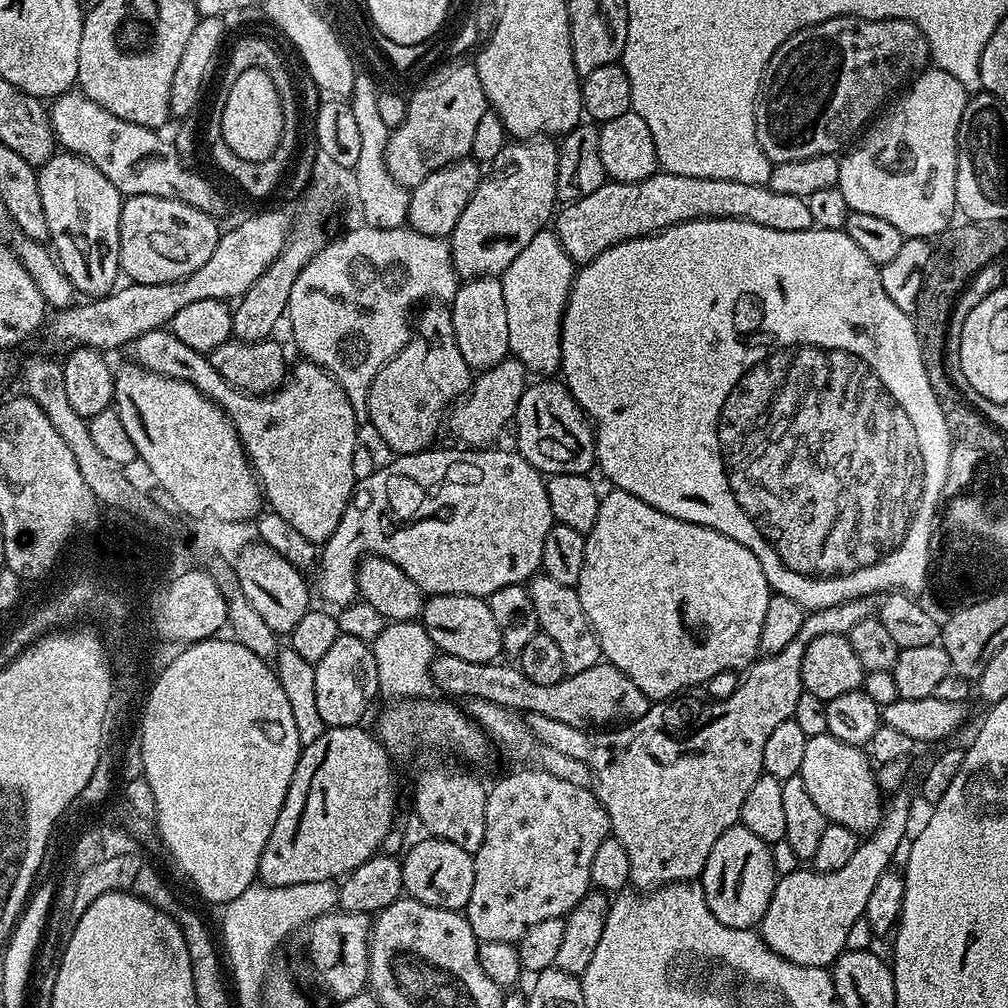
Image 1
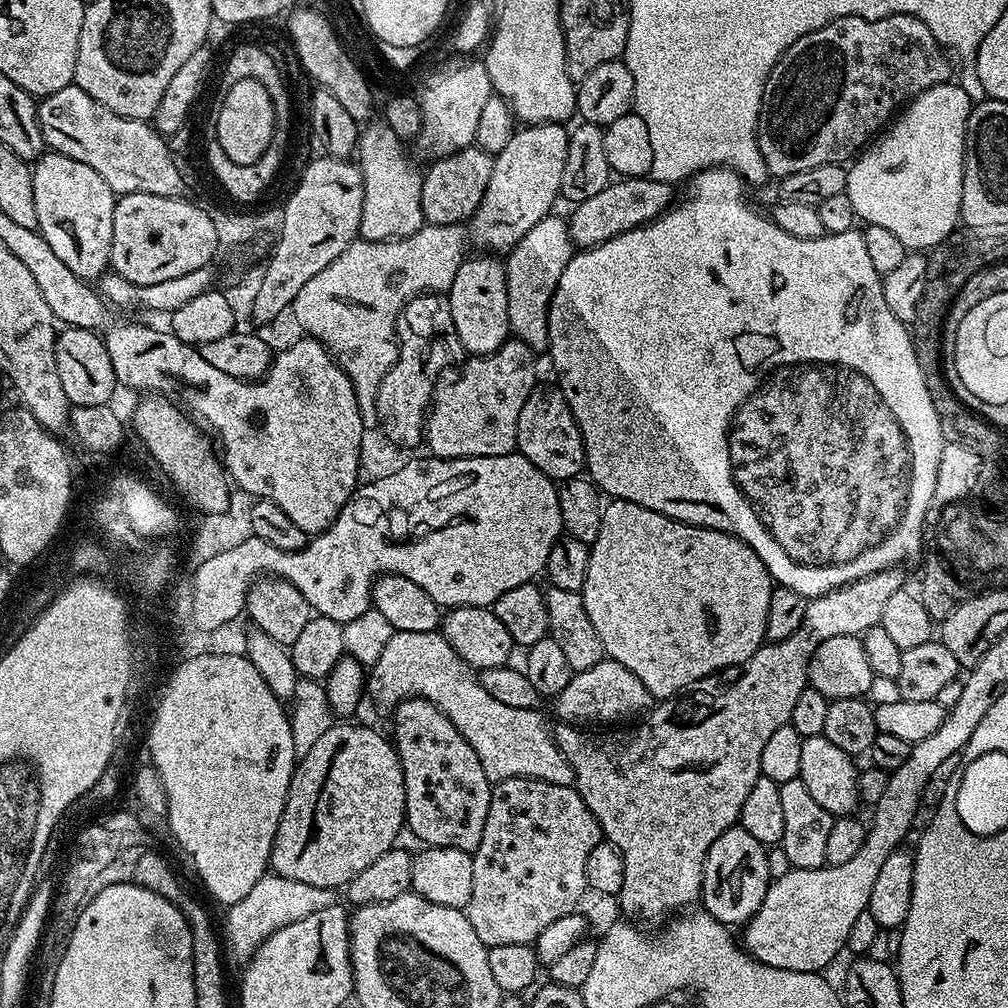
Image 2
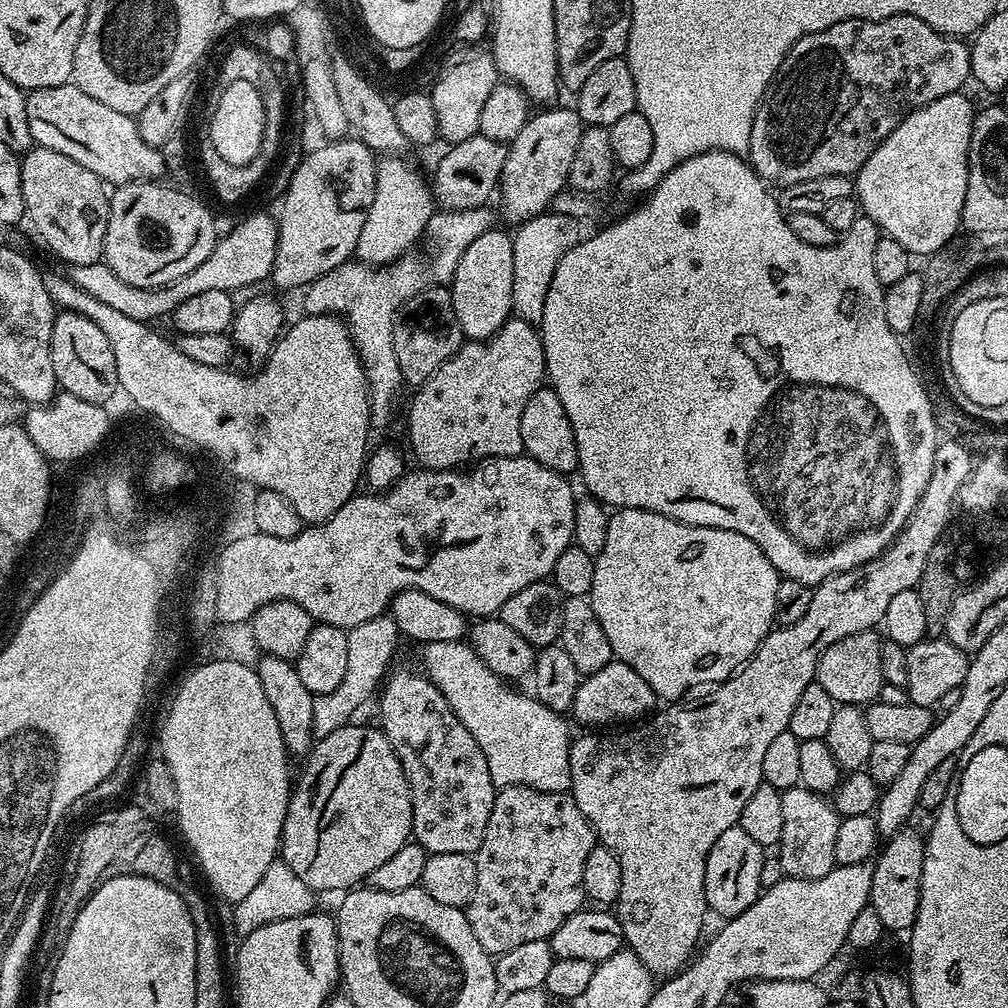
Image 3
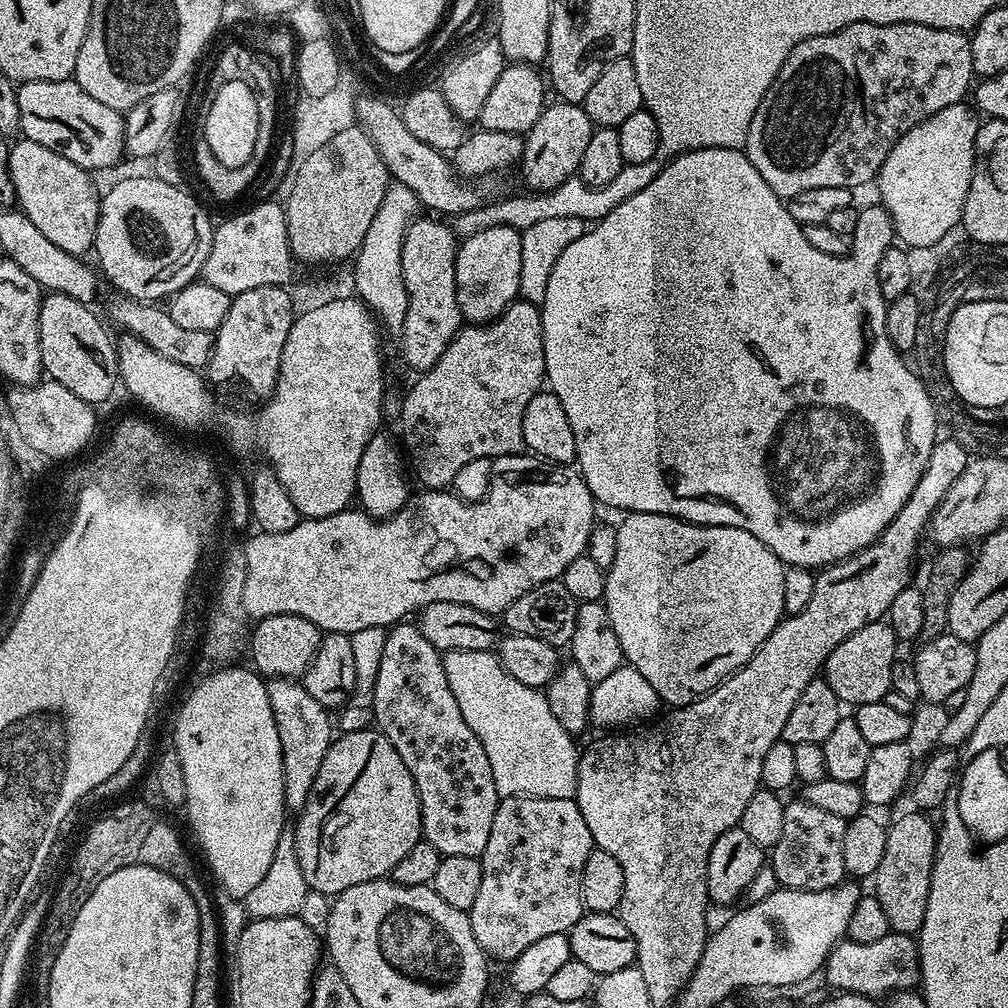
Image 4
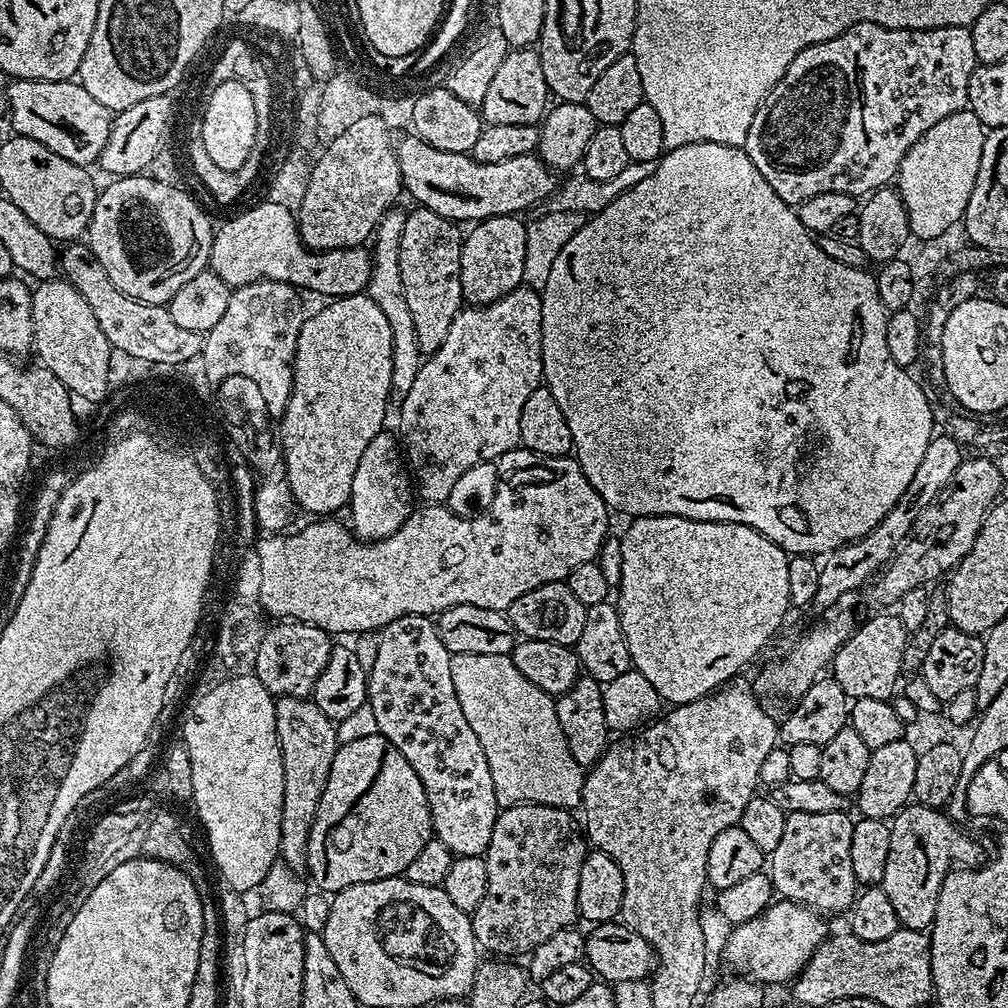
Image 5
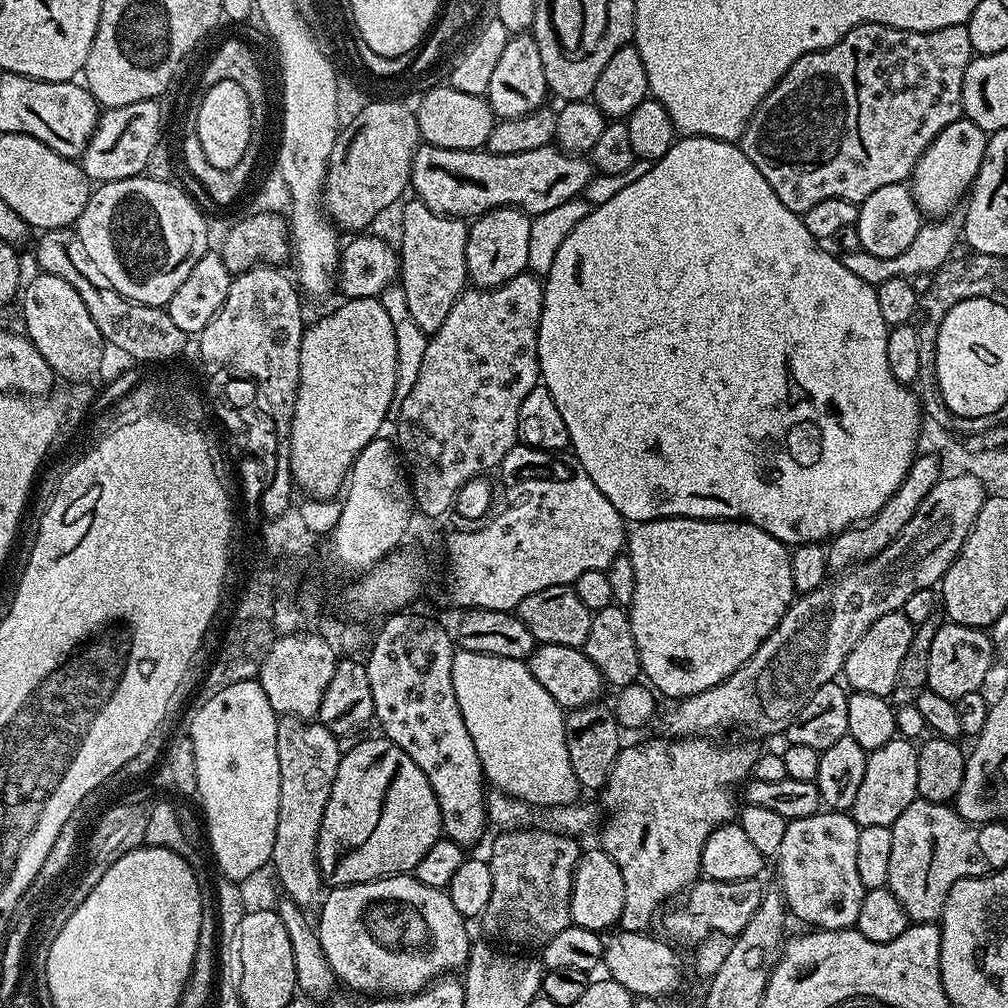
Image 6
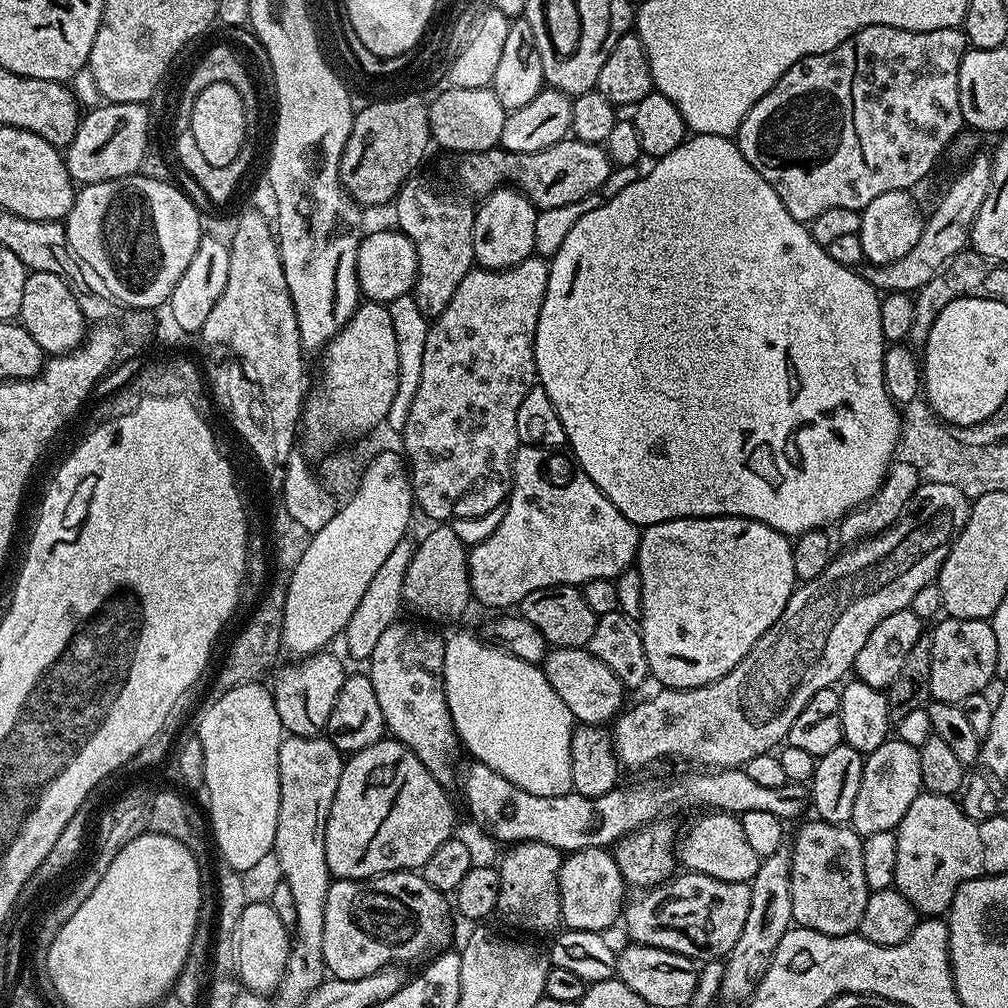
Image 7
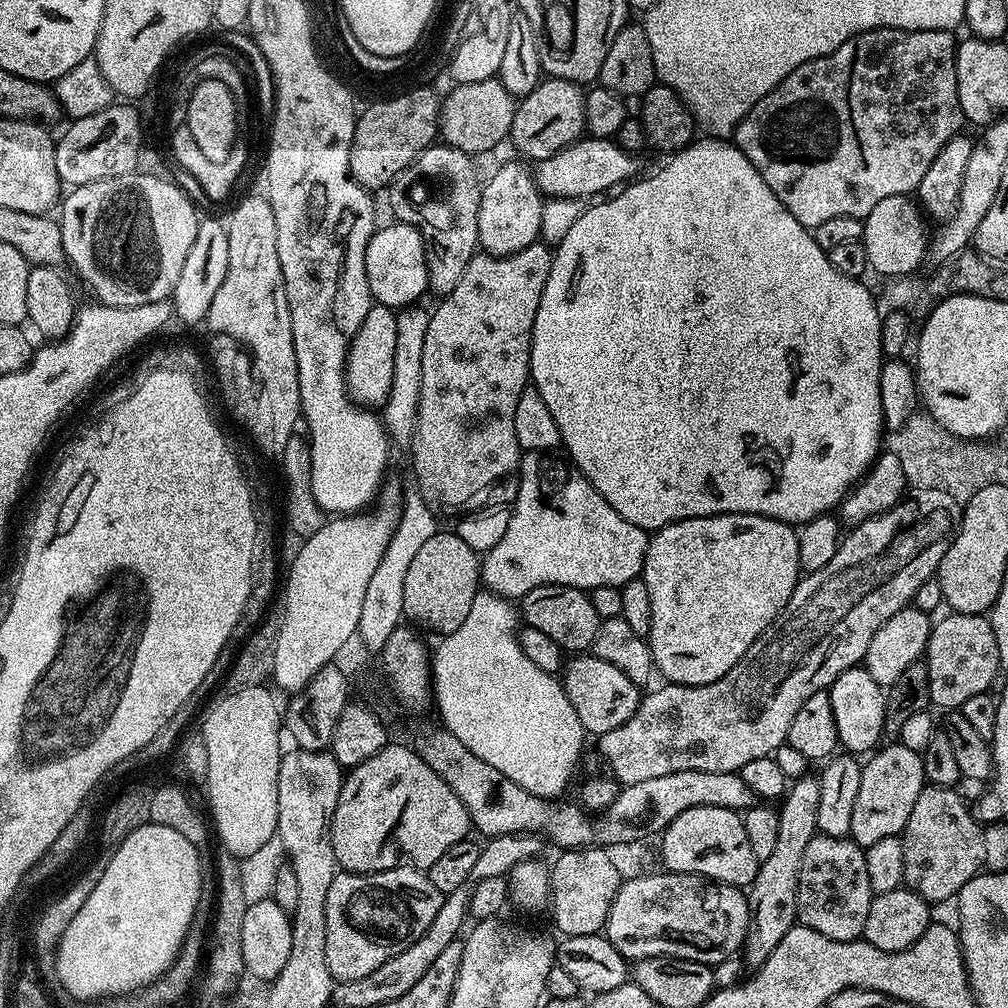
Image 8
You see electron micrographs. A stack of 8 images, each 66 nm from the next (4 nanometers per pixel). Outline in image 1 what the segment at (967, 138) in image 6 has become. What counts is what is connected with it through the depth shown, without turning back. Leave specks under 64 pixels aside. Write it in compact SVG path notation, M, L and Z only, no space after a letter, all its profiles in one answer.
M929 66L925 68L919 76L915 77L915 79L907 85L906 90L901 91L899 95L873 119L870 127L855 141L854 146L849 147L847 151L839 157L840 173L838 174L838 186L842 190L842 198L846 198L849 209L853 212L874 214L877 218L883 218L886 222L890 222L890 226L898 229L905 238L936 238L947 232L953 223L952 215L955 217L958 212L956 206L958 126L962 122L962 110L966 110L966 102L968 101L969 95L969 92L962 86L962 82L958 82L958 78L954 78L954 74L946 74L946 70L942 70L941 68Z

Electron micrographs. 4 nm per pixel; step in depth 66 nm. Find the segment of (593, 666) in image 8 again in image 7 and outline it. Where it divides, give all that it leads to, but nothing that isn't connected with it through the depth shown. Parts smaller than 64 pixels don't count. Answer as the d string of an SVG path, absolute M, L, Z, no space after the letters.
M553 647L544 657L542 667L546 682L550 682L550 686L554 686L554 694L558 694L562 702L566 702L573 721L580 724L607 725L615 721L625 707L626 689L622 682L618 682L618 674L614 674L610 666L598 662L598 658L594 658L594 654L590 654L587 647Z

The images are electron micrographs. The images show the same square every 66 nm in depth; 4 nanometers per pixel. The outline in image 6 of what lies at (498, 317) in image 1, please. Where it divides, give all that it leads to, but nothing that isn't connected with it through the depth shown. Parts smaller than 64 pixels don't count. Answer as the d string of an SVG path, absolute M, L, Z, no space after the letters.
M495 208L471 221L466 242L466 270L477 288L497 288L525 272L530 258L531 219L518 208Z

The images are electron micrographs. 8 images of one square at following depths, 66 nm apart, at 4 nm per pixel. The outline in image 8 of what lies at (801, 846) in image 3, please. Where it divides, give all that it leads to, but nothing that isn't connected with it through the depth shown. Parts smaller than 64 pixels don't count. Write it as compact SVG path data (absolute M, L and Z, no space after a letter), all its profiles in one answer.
M819 834L810 838L810 843L806 846L806 854L802 854L800 881L798 882L796 915L803 927L818 930L818 934L826 934L826 938L834 938L838 942L861 939L866 926L866 914L870 914L870 902L873 895L870 878L866 875L864 849L855 840L842 836L822 836Z

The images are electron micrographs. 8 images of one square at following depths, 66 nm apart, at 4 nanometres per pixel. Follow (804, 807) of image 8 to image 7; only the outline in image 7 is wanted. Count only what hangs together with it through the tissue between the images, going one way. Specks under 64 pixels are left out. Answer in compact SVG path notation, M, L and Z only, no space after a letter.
M787 847L779 848L774 854L763 857L758 866L758 874L750 882L750 914L746 914L746 926L742 926L742 934L738 934L738 942L734 942L732 951L724 960L725 973L722 974L719 995L728 1000L743 1002L754 994L758 982L762 982L762 974L772 961L774 950L778 950L778 942L793 927L792 895L792 853Z

